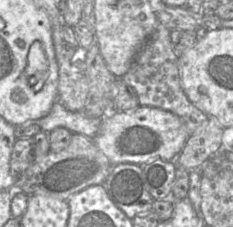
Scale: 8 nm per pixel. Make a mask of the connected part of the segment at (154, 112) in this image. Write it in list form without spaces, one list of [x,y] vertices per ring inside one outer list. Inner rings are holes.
[[[139,105],[130,111],[112,111],[104,116],[93,141],[112,165],[119,163],[142,165],[156,159],[175,160],[188,137],[189,133],[184,122],[174,113],[156,107]]]

